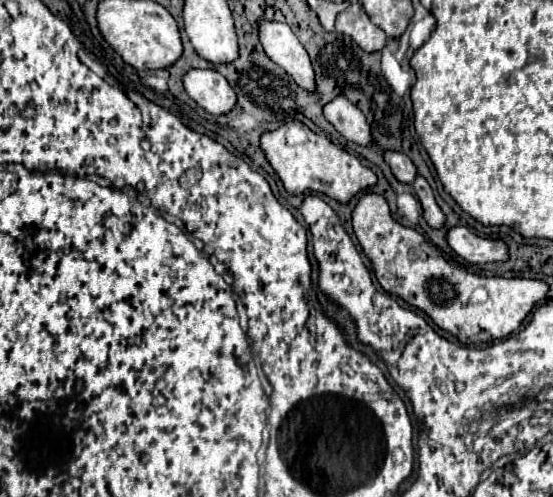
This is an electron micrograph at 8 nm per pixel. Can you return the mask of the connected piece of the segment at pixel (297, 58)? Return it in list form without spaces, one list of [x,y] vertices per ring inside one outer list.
[[[260,22],[260,42],[266,56],[274,64],[284,68],[300,88],[304,88],[306,92],[316,92],[314,68],[308,52],[300,44],[296,34],[288,28],[288,24]]]

